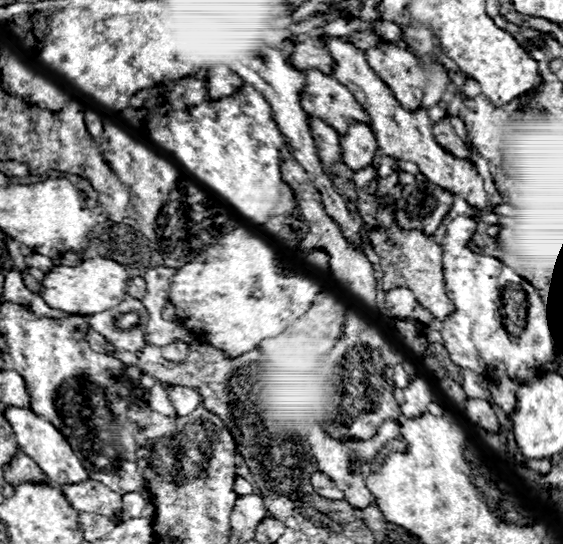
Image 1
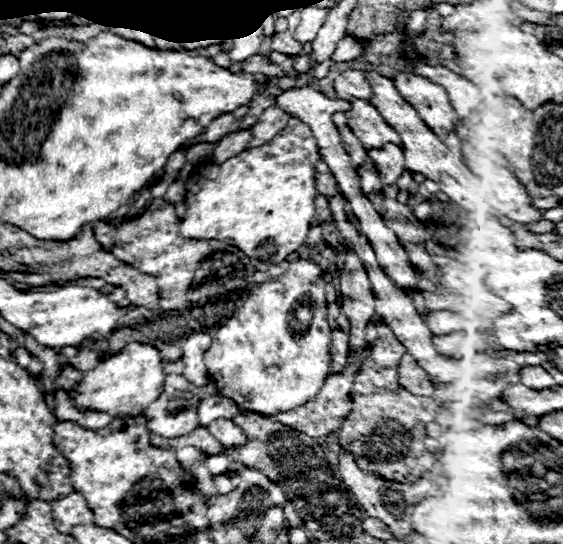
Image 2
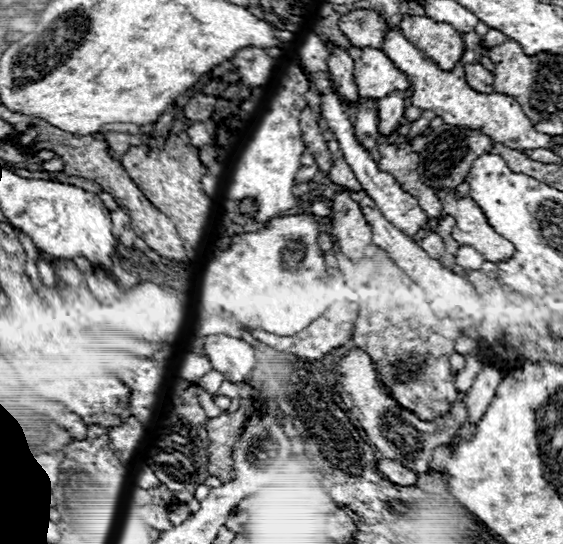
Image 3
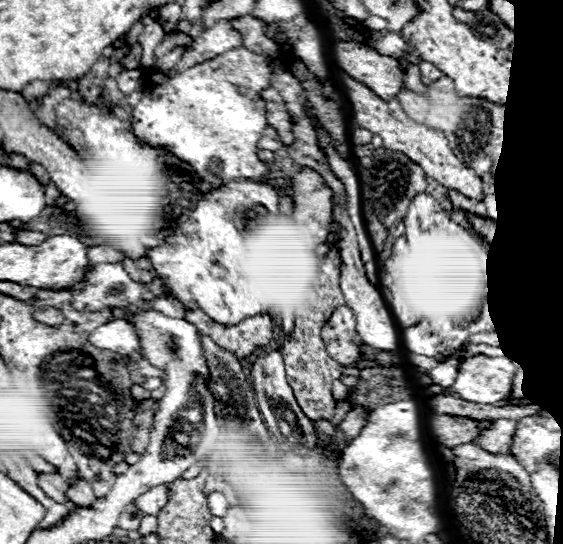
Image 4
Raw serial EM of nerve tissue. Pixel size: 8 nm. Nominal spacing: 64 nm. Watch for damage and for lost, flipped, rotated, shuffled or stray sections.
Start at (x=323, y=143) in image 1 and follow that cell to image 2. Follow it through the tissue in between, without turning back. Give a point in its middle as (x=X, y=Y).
(x=358, y=154)

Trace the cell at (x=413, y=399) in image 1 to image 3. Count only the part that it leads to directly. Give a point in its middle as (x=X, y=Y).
(x=483, y=390)

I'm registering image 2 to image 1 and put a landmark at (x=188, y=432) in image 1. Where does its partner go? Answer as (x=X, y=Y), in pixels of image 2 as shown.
(x=240, y=500)

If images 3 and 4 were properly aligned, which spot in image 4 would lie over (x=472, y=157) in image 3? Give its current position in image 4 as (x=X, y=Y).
(x=411, y=185)

